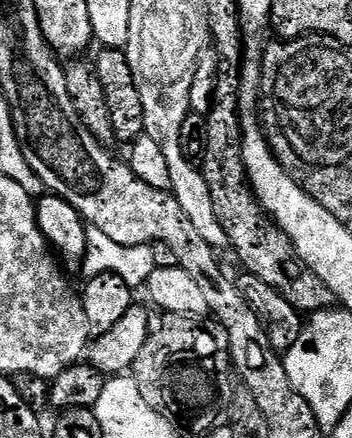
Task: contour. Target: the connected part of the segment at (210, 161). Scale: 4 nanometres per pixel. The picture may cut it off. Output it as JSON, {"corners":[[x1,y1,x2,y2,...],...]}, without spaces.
{"corners":[[231,94,231,96,222,97,218,104,223,107,223,120,219,120,219,116,215,116,215,128,206,128,211,132,211,135,205,138,205,144,211,147,211,156,205,152,202,153,201,171,205,182,208,183,209,192,212,194,216,216,230,240,230,247,239,255,240,262,244,264,242,267,246,271,252,272,257,278,261,278,261,282,276,288,294,308,299,309,300,313,310,314,323,309,330,309,336,303,335,295,328,290,325,282,321,282,321,278,317,278,317,274,313,274,303,265,299,255,295,253,295,247,291,245,291,239,264,212,261,205,259,205,259,201,255,199,254,192,251,191,251,185,247,179,247,171,243,165,243,129,241,128,235,132,235,120,241,116,238,95]]}

